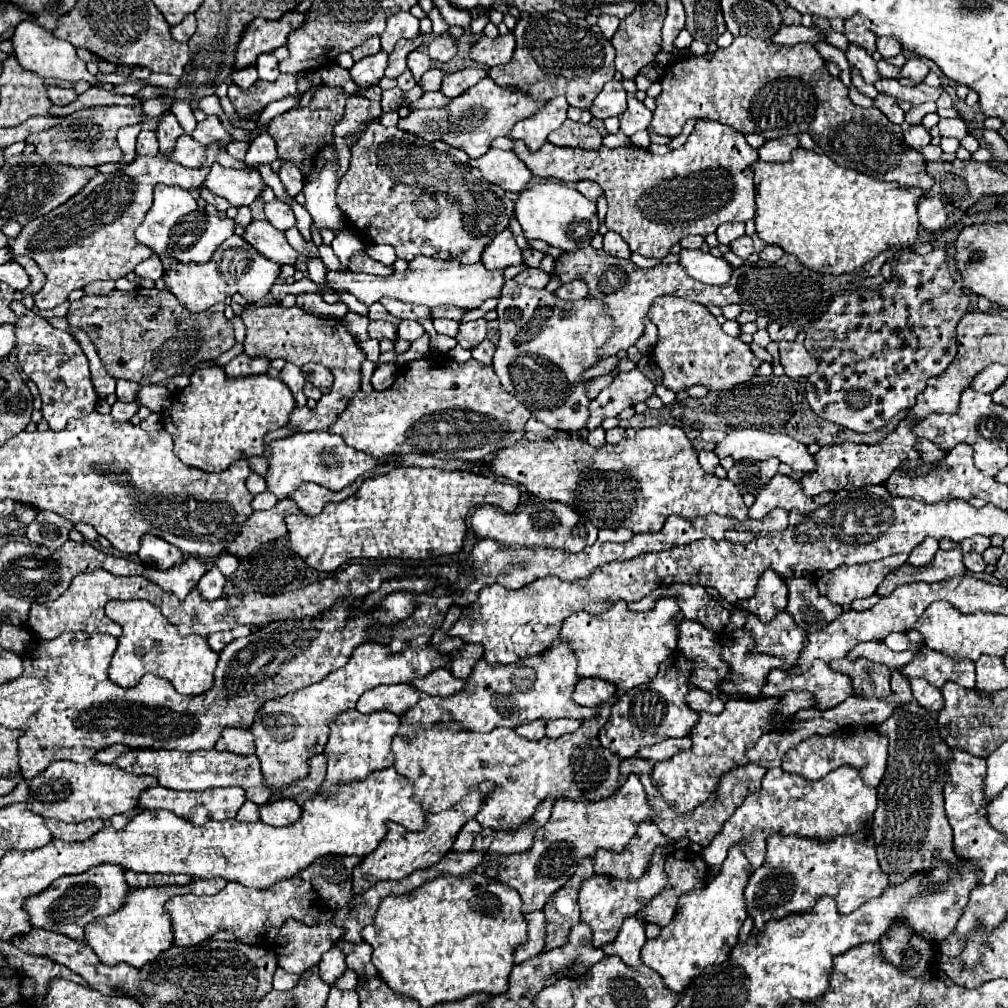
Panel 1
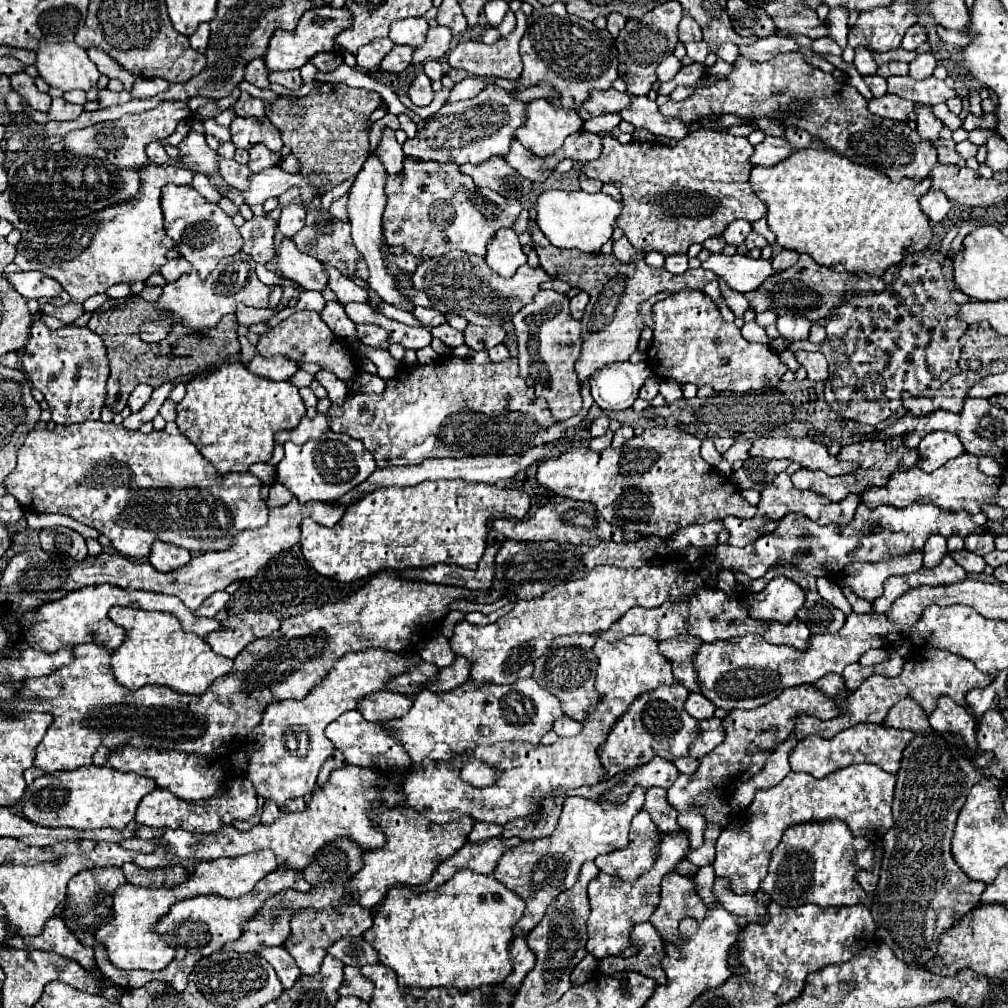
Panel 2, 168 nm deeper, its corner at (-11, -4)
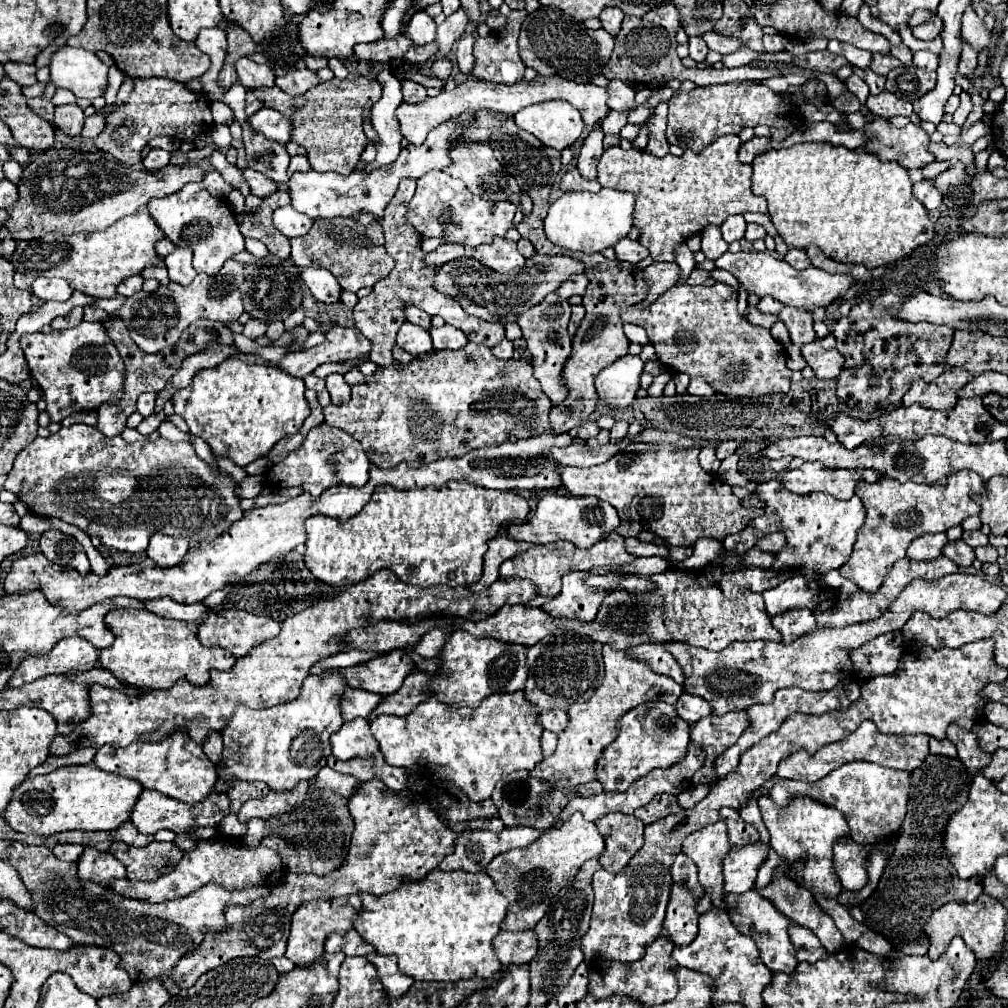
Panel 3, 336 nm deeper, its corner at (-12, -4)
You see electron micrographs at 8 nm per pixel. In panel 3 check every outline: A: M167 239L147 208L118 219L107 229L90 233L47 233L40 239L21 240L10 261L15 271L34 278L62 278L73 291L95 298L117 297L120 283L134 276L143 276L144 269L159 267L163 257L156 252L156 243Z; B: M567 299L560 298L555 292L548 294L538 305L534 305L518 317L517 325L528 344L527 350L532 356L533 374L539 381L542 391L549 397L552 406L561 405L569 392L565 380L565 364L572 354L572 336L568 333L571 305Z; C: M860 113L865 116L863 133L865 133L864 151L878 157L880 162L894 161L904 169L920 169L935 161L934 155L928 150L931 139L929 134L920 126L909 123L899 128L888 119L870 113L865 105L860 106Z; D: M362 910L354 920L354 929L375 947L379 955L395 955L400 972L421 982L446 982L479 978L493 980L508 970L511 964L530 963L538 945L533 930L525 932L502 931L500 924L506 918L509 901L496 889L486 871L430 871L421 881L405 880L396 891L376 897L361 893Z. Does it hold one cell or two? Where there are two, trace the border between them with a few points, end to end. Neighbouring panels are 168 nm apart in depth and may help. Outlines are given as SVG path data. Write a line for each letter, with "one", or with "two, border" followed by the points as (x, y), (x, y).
A: one
B: one
C: one
D: two, border (501, 930), (493, 938), (492, 948), (503, 971)

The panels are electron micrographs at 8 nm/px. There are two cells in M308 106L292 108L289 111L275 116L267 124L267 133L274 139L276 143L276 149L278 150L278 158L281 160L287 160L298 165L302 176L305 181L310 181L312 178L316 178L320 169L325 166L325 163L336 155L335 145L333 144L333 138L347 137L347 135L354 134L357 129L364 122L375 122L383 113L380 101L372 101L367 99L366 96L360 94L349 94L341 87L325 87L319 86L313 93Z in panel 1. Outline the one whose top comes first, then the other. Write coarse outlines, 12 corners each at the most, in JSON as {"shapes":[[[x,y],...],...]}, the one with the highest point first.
{"shapes":[[[319,86],[267,124],[278,158],[305,181],[336,155],[349,93]],[[349,94],[337,137],[354,134],[383,113],[380,101]]]}

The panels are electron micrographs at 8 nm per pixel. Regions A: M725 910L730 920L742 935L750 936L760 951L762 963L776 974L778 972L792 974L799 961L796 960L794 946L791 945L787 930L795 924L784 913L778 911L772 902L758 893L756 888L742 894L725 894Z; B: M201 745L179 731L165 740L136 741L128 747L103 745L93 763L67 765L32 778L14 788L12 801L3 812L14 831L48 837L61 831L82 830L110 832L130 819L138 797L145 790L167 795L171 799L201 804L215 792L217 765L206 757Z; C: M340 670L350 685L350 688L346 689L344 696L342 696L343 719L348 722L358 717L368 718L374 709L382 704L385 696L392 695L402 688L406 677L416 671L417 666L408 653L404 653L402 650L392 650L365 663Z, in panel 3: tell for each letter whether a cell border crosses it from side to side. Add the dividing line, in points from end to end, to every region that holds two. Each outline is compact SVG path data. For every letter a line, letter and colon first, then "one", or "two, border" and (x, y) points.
A: one
B: two, border (93, 761), (99, 768), (134, 778), (145, 789)
C: two, border (350, 688), (363, 688), (381, 693), (384, 696)

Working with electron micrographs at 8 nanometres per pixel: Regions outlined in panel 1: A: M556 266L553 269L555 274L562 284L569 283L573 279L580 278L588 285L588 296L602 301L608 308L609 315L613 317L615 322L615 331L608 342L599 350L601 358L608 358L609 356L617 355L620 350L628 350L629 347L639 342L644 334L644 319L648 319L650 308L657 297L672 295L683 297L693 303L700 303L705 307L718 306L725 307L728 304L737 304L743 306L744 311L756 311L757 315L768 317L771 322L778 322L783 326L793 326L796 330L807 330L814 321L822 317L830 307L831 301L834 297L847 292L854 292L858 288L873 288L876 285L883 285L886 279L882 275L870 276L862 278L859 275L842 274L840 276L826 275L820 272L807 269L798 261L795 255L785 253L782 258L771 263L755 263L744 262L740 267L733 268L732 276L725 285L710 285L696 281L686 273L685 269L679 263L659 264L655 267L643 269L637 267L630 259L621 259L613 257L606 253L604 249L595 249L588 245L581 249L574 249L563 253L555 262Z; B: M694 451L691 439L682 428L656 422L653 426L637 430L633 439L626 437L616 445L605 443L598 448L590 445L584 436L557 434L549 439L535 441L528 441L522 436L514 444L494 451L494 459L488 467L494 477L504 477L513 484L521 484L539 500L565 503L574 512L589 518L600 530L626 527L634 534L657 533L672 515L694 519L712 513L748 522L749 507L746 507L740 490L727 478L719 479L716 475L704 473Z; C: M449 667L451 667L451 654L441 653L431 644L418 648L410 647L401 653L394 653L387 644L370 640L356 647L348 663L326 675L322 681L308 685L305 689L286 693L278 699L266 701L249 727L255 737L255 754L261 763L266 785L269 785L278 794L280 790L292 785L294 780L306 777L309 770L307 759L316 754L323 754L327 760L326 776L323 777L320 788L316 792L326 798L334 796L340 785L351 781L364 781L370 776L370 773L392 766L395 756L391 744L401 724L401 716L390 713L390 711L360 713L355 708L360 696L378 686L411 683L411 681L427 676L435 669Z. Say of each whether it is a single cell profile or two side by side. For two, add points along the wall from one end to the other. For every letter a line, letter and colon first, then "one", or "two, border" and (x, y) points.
A: one
B: one
C: two, border (355, 708), (342, 712), (329, 725), (327, 740), (322, 747), (323, 753)

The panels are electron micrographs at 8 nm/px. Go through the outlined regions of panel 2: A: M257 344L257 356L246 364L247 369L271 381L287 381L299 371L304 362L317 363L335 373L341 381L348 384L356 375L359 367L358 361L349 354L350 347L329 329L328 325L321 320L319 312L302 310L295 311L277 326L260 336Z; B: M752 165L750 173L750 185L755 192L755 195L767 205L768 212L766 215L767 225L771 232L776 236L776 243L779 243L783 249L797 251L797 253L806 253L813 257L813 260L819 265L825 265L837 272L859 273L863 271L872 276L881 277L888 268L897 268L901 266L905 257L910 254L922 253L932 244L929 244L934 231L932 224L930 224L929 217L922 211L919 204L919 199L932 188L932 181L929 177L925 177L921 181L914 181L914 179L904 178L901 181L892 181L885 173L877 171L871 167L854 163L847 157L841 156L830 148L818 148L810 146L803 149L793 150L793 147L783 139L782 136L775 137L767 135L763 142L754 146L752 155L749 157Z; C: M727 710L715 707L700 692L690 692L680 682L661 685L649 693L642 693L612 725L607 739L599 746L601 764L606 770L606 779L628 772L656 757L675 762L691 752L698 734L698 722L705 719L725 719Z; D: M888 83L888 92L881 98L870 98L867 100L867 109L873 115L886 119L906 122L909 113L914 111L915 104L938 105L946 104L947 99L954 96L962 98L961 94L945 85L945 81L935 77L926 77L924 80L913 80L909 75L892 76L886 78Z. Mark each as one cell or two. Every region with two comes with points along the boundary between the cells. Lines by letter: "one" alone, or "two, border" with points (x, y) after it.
A: two, border (258, 354), (260, 353), (265, 357), (283, 355), (292, 360), (299, 360), (302, 363)
B: two, border (793, 150), (788, 156), (772, 166), (758, 165), (752, 167)
C: two, border (689, 691), (683, 707), (698, 721)
D: two, border (887, 92), (912, 100), (915, 103)

